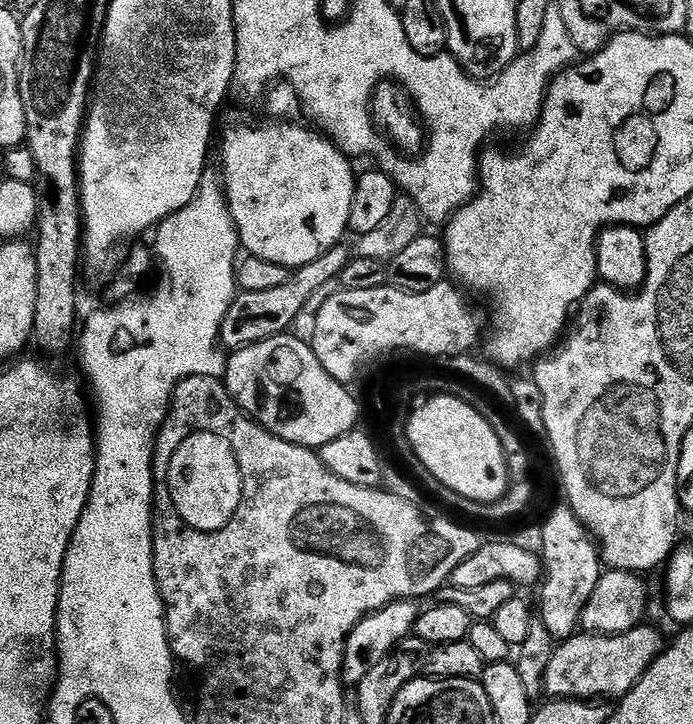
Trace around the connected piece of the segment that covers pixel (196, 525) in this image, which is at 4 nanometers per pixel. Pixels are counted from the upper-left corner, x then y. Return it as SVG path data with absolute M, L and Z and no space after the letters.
M195 432L178 446L164 473L164 486L176 513L192 529L214 533L232 520L244 495L241 466L224 438L209 432Z

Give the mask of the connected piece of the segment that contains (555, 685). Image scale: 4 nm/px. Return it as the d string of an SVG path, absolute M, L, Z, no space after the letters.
M647 626L617 636L577 634L553 647L550 666L546 666L543 691L557 700L619 702L627 692L634 690L661 651L659 634Z

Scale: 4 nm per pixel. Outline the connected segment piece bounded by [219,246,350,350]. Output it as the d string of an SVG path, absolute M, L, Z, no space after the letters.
M337 246L326 250L314 262L295 269L282 286L274 286L274 290L254 290L253 292L241 291L233 299L230 310L226 310L226 318L220 327L219 343L228 350L239 350L269 340L275 336L285 335L288 328L296 319L301 319L301 312L314 290L320 289L326 282L339 281L342 270L346 270L350 252L344 246Z

